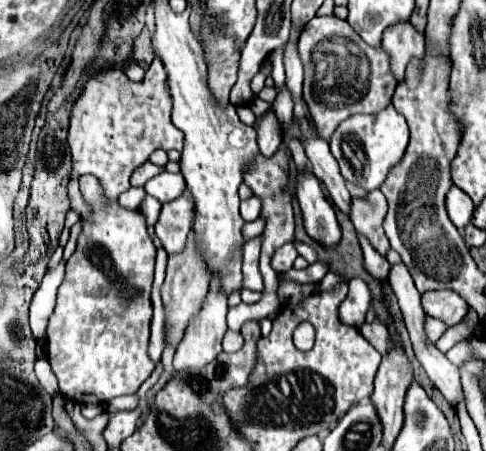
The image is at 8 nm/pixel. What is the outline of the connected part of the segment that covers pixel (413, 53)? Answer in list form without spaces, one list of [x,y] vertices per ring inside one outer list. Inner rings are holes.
[[[395,24],[393,28],[385,30],[383,50],[391,58],[391,72],[393,72],[393,76],[395,76],[397,82],[405,82],[405,70],[407,70],[407,66],[409,66],[409,62],[413,58],[417,58],[421,62],[421,68],[425,64],[425,38],[411,24]]]

